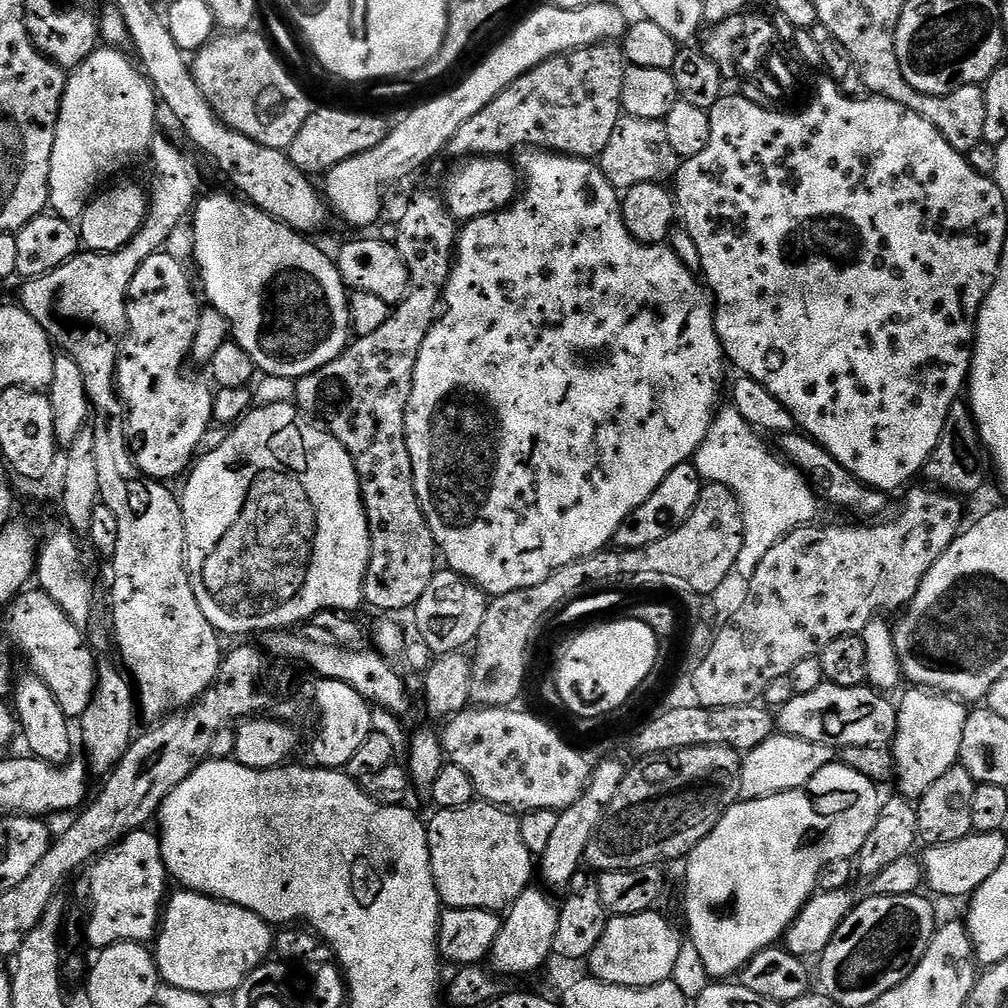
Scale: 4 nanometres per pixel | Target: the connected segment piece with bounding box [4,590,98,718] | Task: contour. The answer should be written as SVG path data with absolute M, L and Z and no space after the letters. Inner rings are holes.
M24 590L8 605L4 620L4 632L8 640L28 659L31 671L58 698L58 706L69 718L78 718L90 704L96 689L98 660L92 657L88 644L84 641L85 629L79 628L46 593L39 590Z

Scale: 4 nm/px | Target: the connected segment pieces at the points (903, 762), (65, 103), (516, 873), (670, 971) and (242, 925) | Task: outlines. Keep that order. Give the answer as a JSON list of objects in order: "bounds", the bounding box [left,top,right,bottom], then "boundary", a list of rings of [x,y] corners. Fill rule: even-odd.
[{"bounds":[890,687,969,798],"boundary":[[[909,687],[909,692],[898,700],[896,735],[890,741],[892,757],[896,763],[894,781],[899,795],[918,798],[958,763],[962,750],[962,730],[966,730],[969,705],[955,696]]]},{"bounds":[48,46,158,221],"boundary":[[[116,46],[97,47],[96,51],[90,54],[90,58],[79,64],[68,77],[68,85],[60,107],[58,130],[54,134],[54,154],[50,154],[48,183],[48,202],[51,211],[63,220],[79,221],[84,207],[96,195],[101,185],[111,181],[111,176],[122,171],[131,160],[136,160],[139,156],[147,157],[152,139],[158,135],[156,91],[152,89],[152,84],[143,71],[133,61],[132,65],[120,52],[123,51]]]},{"bounds":[426,802,534,913],"boundary":[[[487,802],[433,813],[426,827],[430,866],[441,905],[503,913],[534,880],[534,858],[526,850],[526,842],[522,842],[519,819],[509,809]]]},{"bounds":[586,910,680,988],"boundary":[[[660,910],[614,916],[609,919],[598,946],[586,961],[591,979],[610,986],[623,988],[649,988],[666,984],[673,979],[676,963],[680,960],[680,932],[660,913]]]},{"bounds":[154,890,274,998],"boundary":[[[176,890],[169,895],[162,913],[160,931],[154,941],[154,955],[161,981],[209,998],[223,992],[234,993],[256,967],[273,955],[271,952],[274,952],[274,932],[268,921],[248,908],[187,890]]]}]

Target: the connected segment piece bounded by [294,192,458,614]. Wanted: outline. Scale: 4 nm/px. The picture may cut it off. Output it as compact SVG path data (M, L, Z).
M420 192L408 205L404 208L404 213L400 216L400 225L396 228L396 237L394 243L397 250L402 254L402 258L408 267L408 273L412 278L412 290L407 298L395 305L389 311L386 322L382 322L382 326L378 326L378 330L374 330L374 334L366 334L365 336L353 339L348 345L348 349L343 352L338 358L334 358L334 362L330 362L326 366L319 368L317 372L311 372L305 376L301 376L296 381L296 399L294 401L297 408L309 418L315 418L327 431L332 433L332 437L338 442L342 442L342 446L350 454L350 458L356 467L356 473L360 479L360 497L364 503L366 510L366 518L368 519L368 529L370 530L370 562L368 563L368 573L364 579L364 604L367 607L377 608L378 611L384 612L380 614L396 614L392 612L400 612L403 608L408 610L415 609L418 598L422 598L422 594L426 594L426 586L430 586L430 578L434 578L434 574L438 570L438 549L436 539L430 530L430 526L424 517L424 511L420 505L420 499L416 497L416 483L414 482L414 466L410 462L410 450L406 446L406 410L410 402L410 394L412 393L412 383L414 382L414 366L418 362L418 354L422 350L422 342L426 342L426 334L436 323L438 319L438 309L442 304L444 295L444 287L448 285L448 279L452 273L454 257L456 255L456 242L458 239L458 221L452 216L452 211L444 202L443 195L432 192Z

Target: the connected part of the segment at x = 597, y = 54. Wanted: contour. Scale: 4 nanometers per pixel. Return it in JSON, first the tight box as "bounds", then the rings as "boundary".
{"bounds":[446,42,625,161],"boundary":[[[616,42],[595,44],[589,48],[574,50],[573,52],[567,52],[561,56],[550,58],[546,62],[534,66],[534,70],[522,74],[522,78],[518,78],[510,87],[506,90],[502,90],[502,94],[498,94],[498,98],[494,98],[494,102],[490,102],[490,106],[484,107],[483,110],[478,110],[478,114],[474,114],[474,118],[469,118],[469,120],[459,128],[458,134],[454,134],[454,138],[449,142],[446,149],[447,155],[460,156],[459,158],[471,158],[474,156],[507,157],[509,154],[512,154],[508,152],[516,154],[521,150],[532,149],[543,150],[545,152],[559,152],[566,156],[580,156],[584,160],[595,161],[602,154],[602,150],[606,150],[606,142],[610,142],[610,134],[614,134],[614,126],[618,126],[622,115],[620,103],[622,102],[622,78],[624,77],[625,67],[624,49]]]}

